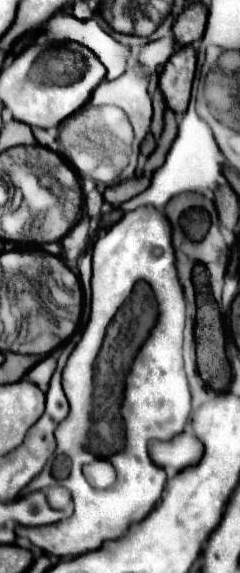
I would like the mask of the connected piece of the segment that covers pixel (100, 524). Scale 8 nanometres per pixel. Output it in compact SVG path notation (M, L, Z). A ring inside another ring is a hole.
M138 207L138 209L134 209L134 211L130 211L130 213L126 213L126 215L124 215L124 217L122 217L122 219L120 219L120 221L118 221L118 223L116 223L116 225L114 225L114 227L112 227L110 231L106 231L106 233L104 233L102 237L98 237L98 241L96 241L96 245L94 245L94 255L92 255L92 269L94 269L94 273L92 273L92 313L90 313L90 321L88 321L88 325L86 325L86 329L84 329L84 333L82 333L82 337L80 337L80 341L76 343L76 347L74 347L74 351L70 353L70 357L68 357L68 363L66 363L66 367L64 367L64 375L62 375L62 387L64 387L64 393L66 393L66 397L68 397L68 401L70 401L70 415L68 415L68 419L66 419L66 421L62 421L62 423L58 425L58 429L56 429L56 441L58 441L58 449L56 449L56 451L58 451L58 453L62 453L62 455L68 455L68 457L70 457L70 461L72 461L72 468L69 475L70 477L68 477L68 479L64 479L64 481L56 481L55 478L52 479L53 477L52 477L52 473L50 473L50 467L44 467L44 471L42 471L42 473L40 473L38 477L34 477L34 479L32 479L32 483L30 483L30 485L28 485L28 487L24 489L24 493L32 493L32 491L44 490L46 489L46 487L52 487L52 485L62 485L62 487L66 487L66 483L70 483L69 490L74 489L74 493L70 493L70 495L72 495L72 503L74 503L74 513L72 513L72 515L70 515L68 519L64 519L64 521L60 521L60 523L54 523L54 525L46 525L46 527L16 527L16 535L18 535L18 537L26 537L26 539L30 539L30 543L32 543L32 545L36 545L36 547L40 547L42 551L46 551L46 553L50 553L50 555L56 555L56 557L78 557L78 555L84 555L86 551L96 551L96 549L100 549L100 547L104 545L104 541L114 541L114 539L120 539L120 537L122 537L122 535L124 535L124 533L128 531L128 527L130 527L132 523L138 523L138 521L142 521L142 519L144 519L144 517L146 517L146 515L148 515L148 513L150 513L150 511L154 509L154 505L158 503L158 499L160 499L160 495L162 495L162 489L164 489L164 485L166 485L166 471L164 471L162 467L158 467L158 465L154 465L154 461L152 461L152 459L150 459L150 455L148 455L148 445L150 445L152 441L170 441L170 439L172 439L174 435L178 435L178 433L182 433L182 431L184 431L184 425L186 425L186 421L188 421L188 417L190 417L190 409L192 409L192 407L190 407L190 391L188 391L188 379L186 379L186 373L184 373L184 367L182 367L182 331L184 331L184 319L186 319L186 305L184 305L184 293L182 293L182 287L180 287L180 281L178 281L178 273L176 273L176 267L174 267L174 249L172 249L172 241L170 241L170 223L166 223L166 217L164 217L162 213L158 213L158 211L154 209L154 207ZM140 279L142 279L142 281L148 281L148 283L150 283L150 287L152 287L152 291L154 291L154 297L156 297L156 301L158 301L158 321L156 321L156 325L154 325L154 329L150 331L150 353L144 353L144 351L140 349L140 353L138 353L138 355L134 357L134 361L132 361L132 365L130 365L130 371L128 371L128 377L126 377L126 393L124 393L124 401L122 401L122 407L120 407L120 413L122 413L122 419L124 419L124 427L126 427L126 445L124 445L124 449L122 449L122 453L114 453L114 455L110 457L110 461L112 461L112 465L114 465L114 467L116 467L116 471L118 471L118 479L116 479L116 483L114 483L114 485L112 485L110 489L101 489L104 491L98 491L98 489L94 489L94 485L92 485L92 483L90 483L90 479L86 477L86 465L90 465L90 463L94 463L96 459L103 459L103 458L98 458L98 456L94 455L87 448L89 435L90 435L90 427L92 427L92 391L94 391L94 361L96 361L96 355L98 355L98 351L100 351L100 343L104 341L104 333L106 333L106 327L108 327L108 323L110 323L110 321L112 321L112 317L116 315L116 311L118 311L118 307L120 307L120 305L122 305L122 303L124 303L124 301L126 301L126 299L130 297L130 293L132 293L132 289L134 289L134 283L136 283L136 281L140 281Z

